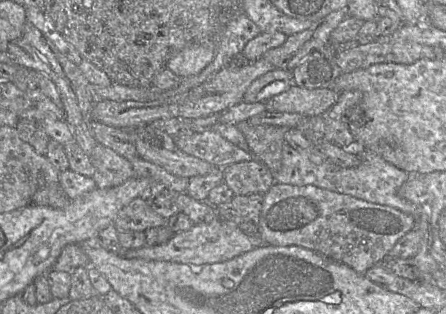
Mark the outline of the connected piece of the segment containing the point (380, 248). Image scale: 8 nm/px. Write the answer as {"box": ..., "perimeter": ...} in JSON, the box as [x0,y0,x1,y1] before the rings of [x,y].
{"box":[258,183,416,274],"perimeter":[[[275,183],[264,194],[258,234],[266,245],[300,246],[364,274],[369,268],[381,264],[397,241],[415,227],[416,220],[413,215],[390,206],[371,203],[313,185],[295,186]]]}

